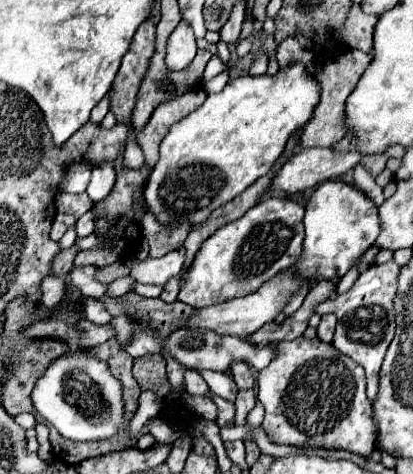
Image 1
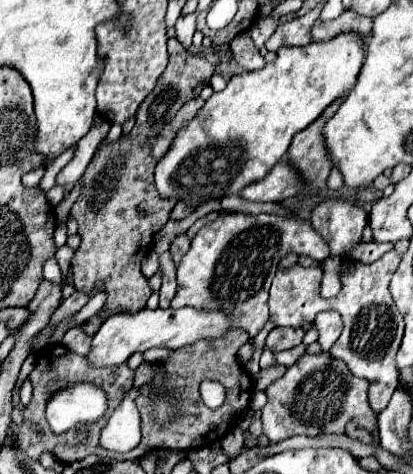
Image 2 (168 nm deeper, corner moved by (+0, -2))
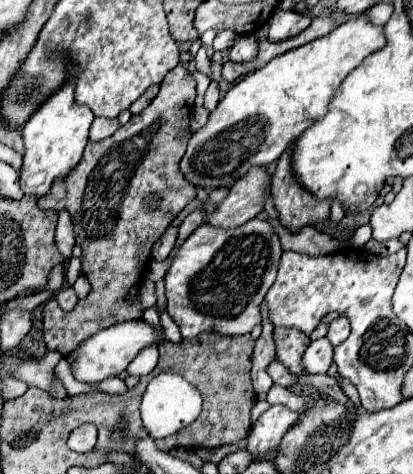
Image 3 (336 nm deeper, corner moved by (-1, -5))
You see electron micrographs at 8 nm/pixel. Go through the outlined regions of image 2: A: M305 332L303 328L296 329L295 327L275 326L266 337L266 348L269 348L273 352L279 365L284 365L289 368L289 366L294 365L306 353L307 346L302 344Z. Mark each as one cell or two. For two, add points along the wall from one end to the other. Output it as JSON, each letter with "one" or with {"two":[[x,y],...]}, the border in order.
{"A":{"two":[[301,344],[299,343],[292,348],[273,353]]}}

